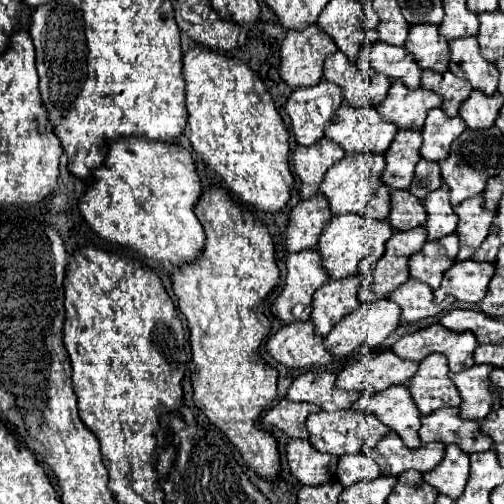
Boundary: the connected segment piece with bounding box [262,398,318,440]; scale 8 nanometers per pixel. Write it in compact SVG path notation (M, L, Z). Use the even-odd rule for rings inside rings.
M280 400L274 408L270 408L266 412L266 416L262 418L264 426L276 426L280 428L288 438L308 438L308 430L306 430L306 418L318 412L316 406L312 404L304 404L304 402L290 402L290 400Z

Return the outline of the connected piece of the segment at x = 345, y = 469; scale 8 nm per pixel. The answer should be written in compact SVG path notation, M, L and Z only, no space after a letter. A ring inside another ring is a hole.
M362 452L352 456L342 456L338 460L336 478L344 488L362 480L374 480L378 476L380 476L380 468L376 468L376 464L372 464L372 460L368 460Z

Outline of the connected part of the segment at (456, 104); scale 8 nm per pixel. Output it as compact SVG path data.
M422 72L420 86L442 96L442 100L444 100L442 110L444 110L444 114L448 118L458 116L460 104L472 92L472 86L468 84L468 80L452 76L452 72L442 72L442 74L438 74L438 72Z

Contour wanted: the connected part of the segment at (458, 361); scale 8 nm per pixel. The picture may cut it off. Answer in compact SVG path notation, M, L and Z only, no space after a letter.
M432 324L418 332L402 336L392 346L392 352L412 362L422 362L428 354L440 352L448 358L450 372L460 372L474 364L472 352L476 346L476 338L470 332L448 332L446 328L440 328L440 324Z

